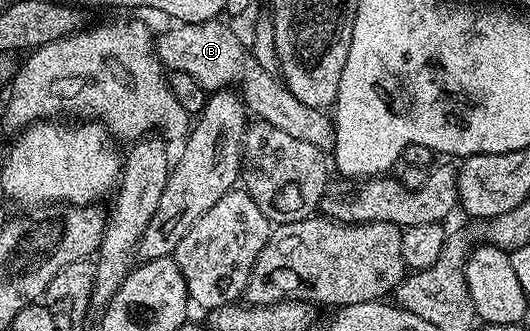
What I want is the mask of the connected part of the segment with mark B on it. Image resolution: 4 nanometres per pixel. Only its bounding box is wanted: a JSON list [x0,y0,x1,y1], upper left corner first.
[155,19,334,149]

